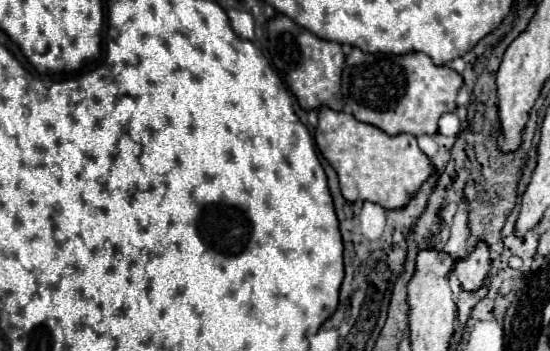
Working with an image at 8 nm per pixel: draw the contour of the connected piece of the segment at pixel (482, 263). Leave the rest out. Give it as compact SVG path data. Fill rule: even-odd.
M477 243L475 251L471 251L469 257L461 259L455 265L455 275L461 281L461 287L465 291L477 291L479 287L483 287L489 275L489 269L491 269L489 249L485 243Z

